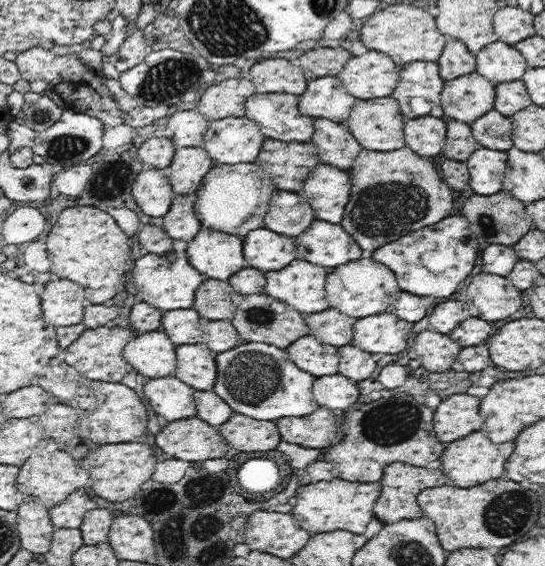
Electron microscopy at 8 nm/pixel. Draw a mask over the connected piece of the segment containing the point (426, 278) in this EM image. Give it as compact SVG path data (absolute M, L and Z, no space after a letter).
M463 215L445 218L447 220L441 224L425 226L379 246L369 254L369 257L385 264L395 273L399 288L403 292L447 300L451 294L457 292L457 286L471 274L475 260L479 256L479 248L473 232L469 229L468 220Z

